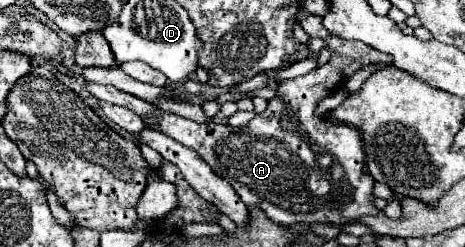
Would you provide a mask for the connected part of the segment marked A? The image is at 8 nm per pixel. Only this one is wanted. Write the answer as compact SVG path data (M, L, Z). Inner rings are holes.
M307 16L305 20L301 20L301 26L311 38L325 40L325 46L331 50L329 62L319 68L313 68L305 76L279 82L277 96L267 100L267 110L263 114L257 114L247 126L229 128L225 124L215 124L215 122L197 124L193 120L179 118L169 112L157 114L151 122L159 132L163 132L163 134L175 138L177 142L181 142L183 146L195 150L213 168L213 172L219 178L227 180L235 188L235 192L241 196L241 200L249 208L263 210L267 214L267 218L273 220L275 224L291 226L295 222L319 222L319 224L343 226L349 222L359 222L363 216L375 216L381 212L373 202L375 180L365 170L365 152L363 152L361 132L349 124L333 122L333 120L325 118L325 114L317 116L315 110L323 98L333 94L333 86L335 86L335 92L341 90L345 86L345 82L359 68L369 66L369 64L391 64L393 60L389 58L389 54L383 54L359 40L343 40L343 38L329 34L323 26L321 16Z

